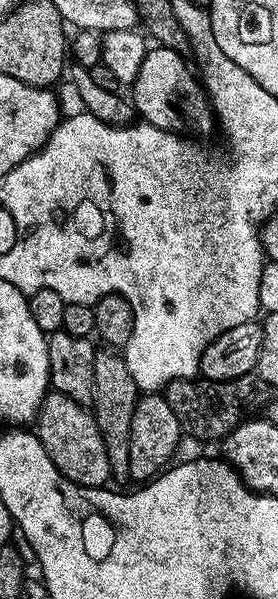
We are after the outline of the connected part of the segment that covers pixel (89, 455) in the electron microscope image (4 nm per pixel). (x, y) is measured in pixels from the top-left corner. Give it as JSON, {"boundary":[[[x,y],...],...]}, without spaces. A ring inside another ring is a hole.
{"boundary":[[[48,391],[33,428],[41,446],[45,446],[45,454],[49,454],[53,466],[57,466],[57,470],[61,470],[61,474],[74,484],[86,488],[101,488],[112,479],[109,454],[95,421],[95,413],[90,407],[73,402],[73,398],[60,392]]]}

